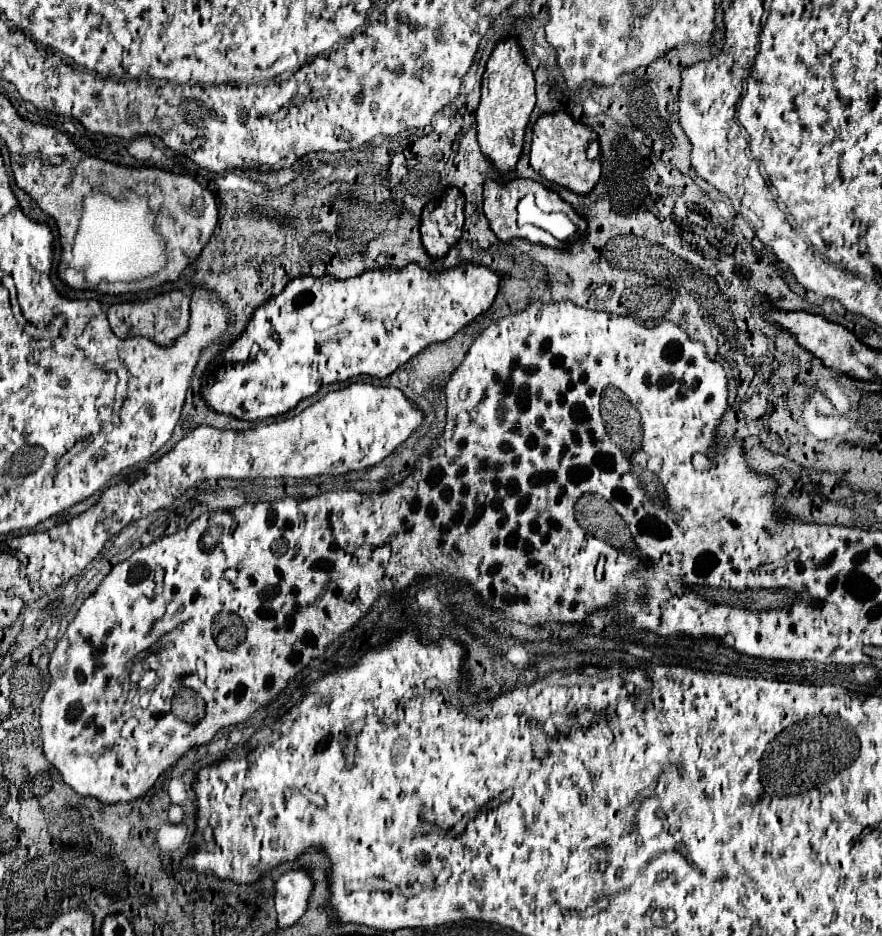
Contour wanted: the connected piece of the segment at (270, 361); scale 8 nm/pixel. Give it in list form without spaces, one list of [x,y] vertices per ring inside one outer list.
[[[410,263],[402,269],[368,269],[346,281],[332,275],[298,275],[282,289],[282,293],[256,307],[244,333],[228,349],[218,353],[214,383],[202,387],[200,395],[216,413],[244,421],[258,421],[294,409],[302,399],[312,397],[322,385],[348,381],[358,375],[388,377],[428,345],[450,339],[472,319],[486,313],[498,293],[502,277],[502,271],[472,263],[446,271],[428,271],[418,263]]]

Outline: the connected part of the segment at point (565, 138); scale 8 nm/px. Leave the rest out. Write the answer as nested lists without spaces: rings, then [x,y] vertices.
[[[566,111],[544,113],[532,127],[530,163],[548,181],[560,183],[578,195],[586,195],[598,183],[600,169],[602,169],[596,159],[588,159],[588,155],[586,155],[586,147],[588,147],[590,139],[596,139],[596,131],[590,129],[588,125],[576,121],[570,113],[566,113]]]

